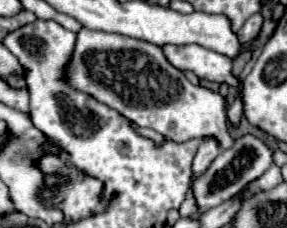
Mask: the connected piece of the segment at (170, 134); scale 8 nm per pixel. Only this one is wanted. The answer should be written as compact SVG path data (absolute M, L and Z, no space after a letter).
M80 28L74 56L66 64L64 76L78 92L94 96L108 108L118 110L124 118L152 128L178 144L206 136L216 136L224 150L234 144L234 138L228 134L224 98L204 86L194 86L164 58L162 48L150 42Z

